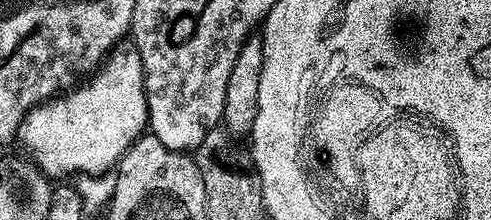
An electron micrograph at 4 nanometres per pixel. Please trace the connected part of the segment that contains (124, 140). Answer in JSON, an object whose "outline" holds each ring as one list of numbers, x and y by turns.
{"outline":[[119,43,78,87,34,105,23,116,17,141,28,149,30,160,48,178,67,179,75,174,103,173,118,166,119,158,147,128,141,55,134,44]]}

